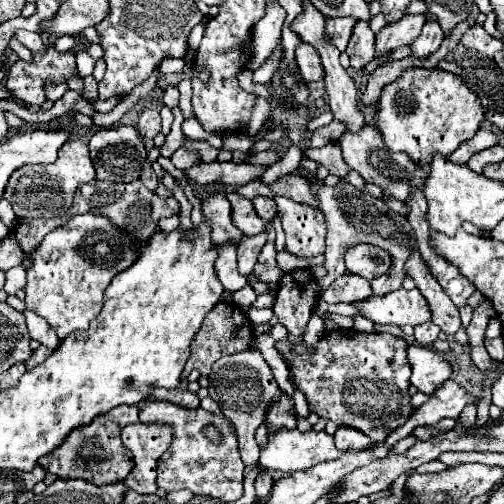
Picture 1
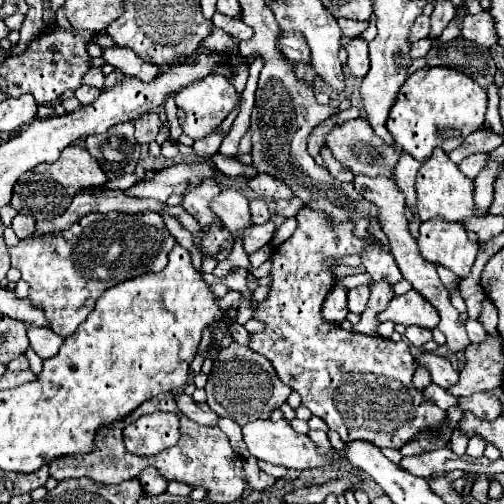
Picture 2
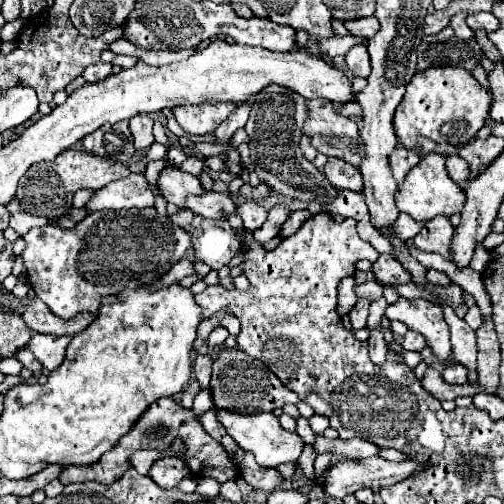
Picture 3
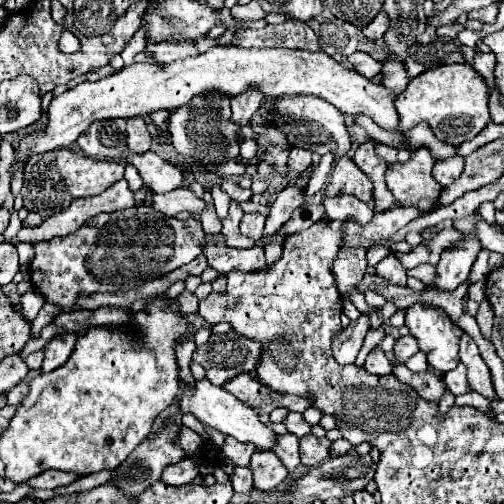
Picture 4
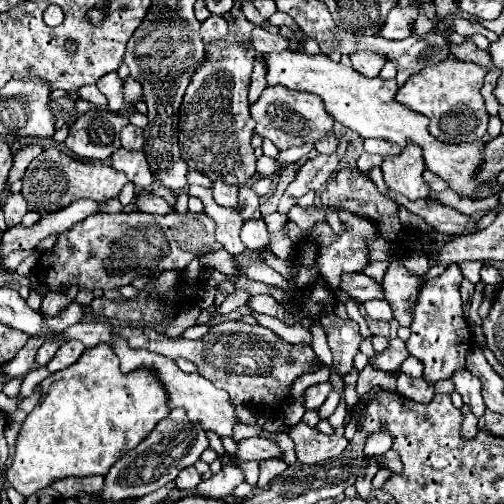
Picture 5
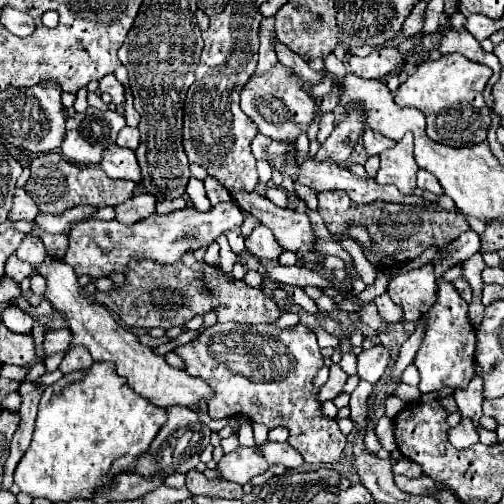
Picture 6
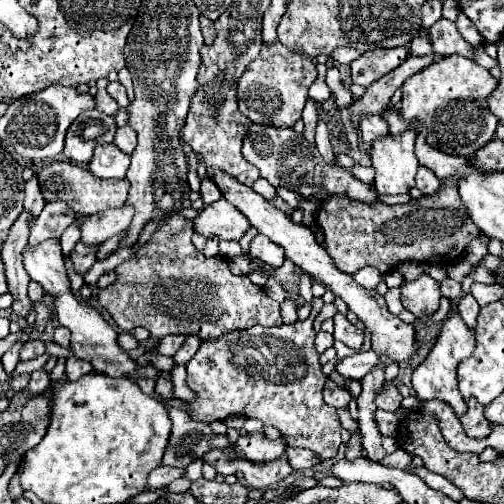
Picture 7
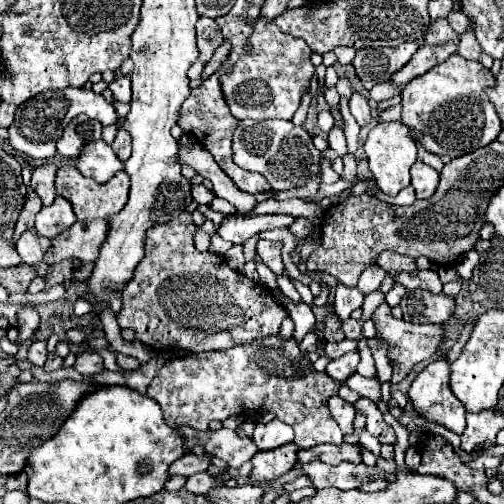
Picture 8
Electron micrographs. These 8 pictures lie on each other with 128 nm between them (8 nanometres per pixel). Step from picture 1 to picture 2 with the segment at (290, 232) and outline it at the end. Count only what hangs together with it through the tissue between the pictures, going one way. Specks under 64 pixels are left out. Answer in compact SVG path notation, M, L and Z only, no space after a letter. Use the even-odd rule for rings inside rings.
M302 208L296 220L296 232L270 256L270 292L252 316L264 324L264 330L250 334L248 348L266 356L278 378L302 396L302 406L308 406L330 430L338 432L342 442L368 440L380 448L396 450L422 432L436 434L446 412L424 400L412 384L416 366L408 344L348 332L322 318L322 302L336 284L330 260L346 254L360 256L368 246L374 246L374 240L356 236L354 222L334 224L324 212L310 208Z

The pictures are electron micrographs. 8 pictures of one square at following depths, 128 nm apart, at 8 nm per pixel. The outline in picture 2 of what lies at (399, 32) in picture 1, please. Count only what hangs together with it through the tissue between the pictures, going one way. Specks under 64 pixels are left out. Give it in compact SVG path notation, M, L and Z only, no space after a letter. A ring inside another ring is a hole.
M418 16L416 18L416 24L412 26L412 40L422 40L430 34L430 16Z

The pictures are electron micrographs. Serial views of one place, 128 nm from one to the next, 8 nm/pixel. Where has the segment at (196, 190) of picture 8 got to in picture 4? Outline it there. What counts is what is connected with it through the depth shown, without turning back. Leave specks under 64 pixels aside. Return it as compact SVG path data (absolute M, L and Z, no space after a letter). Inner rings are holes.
M222 180L220 188L222 188L222 190L230 196L230 200L234 200L234 202L246 202L246 200L252 198L252 190L244 190L244 188L240 188L236 182L232 182L232 180Z

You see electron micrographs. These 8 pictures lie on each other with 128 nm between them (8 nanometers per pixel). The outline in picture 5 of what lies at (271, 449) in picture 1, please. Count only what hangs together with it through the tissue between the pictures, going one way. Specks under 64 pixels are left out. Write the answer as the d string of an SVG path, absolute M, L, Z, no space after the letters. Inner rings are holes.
M114 334L114 342L112 342L112 350L116 352L116 356L120 358L120 370L124 374L130 374L138 368L146 368L146 370L152 370L156 372L158 380L162 382L166 394L168 394L168 408L184 408L188 412L188 418L190 420L196 420L200 424L204 424L204 428L208 428L210 432L216 432L218 436L232 436L232 428L234 424L238 424L236 416L234 416L234 406L228 404L228 394L224 390L218 390L212 386L212 382L204 380L200 374L186 374L182 372L174 360L162 356L162 354L154 354L154 352L148 352L148 350L136 350L136 348L130 348L128 342Z

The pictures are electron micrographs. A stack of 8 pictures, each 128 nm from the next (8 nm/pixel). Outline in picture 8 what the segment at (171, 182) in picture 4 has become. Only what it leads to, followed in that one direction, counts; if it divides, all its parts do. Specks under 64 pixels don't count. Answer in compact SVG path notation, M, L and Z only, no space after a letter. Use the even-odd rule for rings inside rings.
M96 140L82 148L80 156L76 158L76 168L96 182L108 182L116 172L120 172L120 168L124 168L124 162L120 162L106 142Z

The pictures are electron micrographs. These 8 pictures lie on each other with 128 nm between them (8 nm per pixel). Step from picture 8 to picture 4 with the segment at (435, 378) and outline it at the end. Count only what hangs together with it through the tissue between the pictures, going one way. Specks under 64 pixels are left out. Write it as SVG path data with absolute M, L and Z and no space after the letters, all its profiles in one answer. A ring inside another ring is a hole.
M464 236L464 248L456 248L456 252L444 252L442 260L436 266L438 274L434 278L434 288L454 290L458 284L462 284L468 278L470 268L480 250L482 250L480 244L476 244L472 236ZM446 274L448 274L448 284L446 284ZM412 304L406 314L406 326L418 340L420 350L428 356L430 368L446 374L460 364L458 342L462 338L462 330L442 308Z

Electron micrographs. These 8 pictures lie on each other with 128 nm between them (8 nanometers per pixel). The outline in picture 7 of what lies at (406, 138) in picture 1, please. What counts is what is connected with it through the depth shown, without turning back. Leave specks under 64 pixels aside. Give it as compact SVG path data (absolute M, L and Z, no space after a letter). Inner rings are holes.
M452 54L408 78L402 86L402 116L416 118L426 128L426 142L446 154L472 156L488 144L496 132L498 118L488 110L486 98L498 86L490 72L474 60Z

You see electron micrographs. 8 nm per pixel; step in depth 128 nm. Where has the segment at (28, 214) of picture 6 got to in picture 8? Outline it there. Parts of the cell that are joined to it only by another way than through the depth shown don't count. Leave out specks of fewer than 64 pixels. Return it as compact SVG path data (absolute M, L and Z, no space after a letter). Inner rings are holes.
M46 164L46 166L38 166L38 168L32 172L30 188L34 188L34 192L42 198L44 206L52 204L54 198L56 198L56 190L54 190L56 170L58 170L58 166L54 166L54 164Z

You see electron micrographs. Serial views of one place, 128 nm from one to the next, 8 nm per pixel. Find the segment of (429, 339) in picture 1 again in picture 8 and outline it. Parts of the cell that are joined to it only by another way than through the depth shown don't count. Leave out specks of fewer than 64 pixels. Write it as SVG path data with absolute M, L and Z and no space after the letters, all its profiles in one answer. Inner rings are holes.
M348 352L344 354L342 358L336 358L336 360L330 360L330 364L326 366L326 374L334 380L340 380L344 382L348 376L352 376L352 372L356 372L356 366L360 362L360 354L358 352Z

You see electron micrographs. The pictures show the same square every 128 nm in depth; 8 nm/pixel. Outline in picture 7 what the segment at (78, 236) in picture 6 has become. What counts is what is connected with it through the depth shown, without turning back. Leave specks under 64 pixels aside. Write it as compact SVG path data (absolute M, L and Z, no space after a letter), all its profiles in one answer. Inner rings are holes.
M224 198L216 204L206 206L194 218L194 230L204 236L216 235L222 240L238 242L251 226L248 219L242 216L232 204ZM76 244L76 248L70 254L70 260L78 274L86 274L96 262L96 248L84 248L84 244Z

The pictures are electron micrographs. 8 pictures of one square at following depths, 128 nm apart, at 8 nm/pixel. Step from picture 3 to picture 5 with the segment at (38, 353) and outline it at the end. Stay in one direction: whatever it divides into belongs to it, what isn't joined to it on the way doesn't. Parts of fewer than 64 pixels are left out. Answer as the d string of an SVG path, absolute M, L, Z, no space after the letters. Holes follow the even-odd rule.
M70 340L66 342L58 352L56 356L48 362L48 370L50 372L58 372L58 370L64 370L68 366L72 366L82 354L84 354L84 344L80 344L78 340Z

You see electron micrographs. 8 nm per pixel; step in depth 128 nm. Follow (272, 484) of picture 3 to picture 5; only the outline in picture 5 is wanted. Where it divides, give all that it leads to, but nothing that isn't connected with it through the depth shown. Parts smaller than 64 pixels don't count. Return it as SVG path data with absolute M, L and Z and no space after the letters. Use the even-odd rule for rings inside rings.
M262 460L262 462L260 462L258 488L264 488L270 480L274 480L276 476L280 476L286 468L288 468L288 466L286 466L284 460Z

